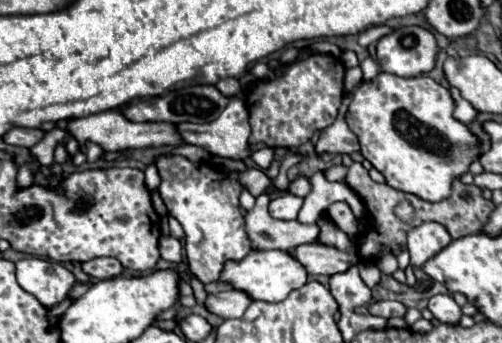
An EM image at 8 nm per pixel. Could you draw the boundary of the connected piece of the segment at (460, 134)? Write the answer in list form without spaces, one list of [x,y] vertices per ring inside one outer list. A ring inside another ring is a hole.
[[[380,72],[374,80],[362,82],[362,86],[356,88],[346,112],[346,122],[348,128],[358,136],[360,154],[386,178],[386,184],[400,192],[410,192],[426,202],[450,198],[452,182],[470,172],[470,164],[482,156],[480,140],[464,122],[454,118],[454,100],[450,90],[430,76],[400,78]],[[400,112],[410,116],[414,124],[422,124],[424,132],[436,132],[438,138],[450,144],[450,152],[438,154],[418,146],[416,142],[410,142],[410,134],[404,134],[398,126]]]

